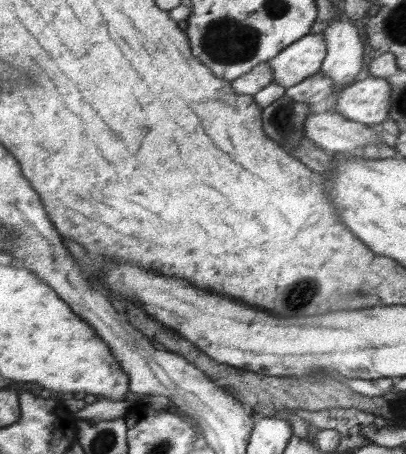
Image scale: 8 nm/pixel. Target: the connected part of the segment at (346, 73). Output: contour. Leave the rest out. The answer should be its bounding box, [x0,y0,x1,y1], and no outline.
[319,19,365,111]

